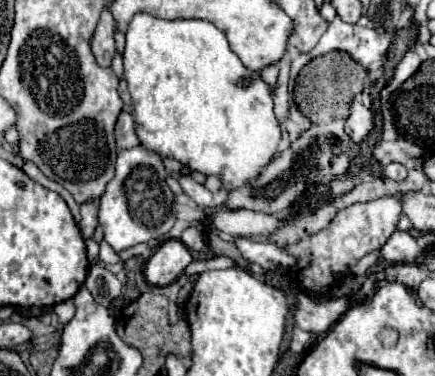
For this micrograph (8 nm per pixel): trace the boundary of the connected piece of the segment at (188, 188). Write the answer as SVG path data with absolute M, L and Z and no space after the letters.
M180 176L178 182L180 182L184 194L188 194L200 208L216 208L228 200L228 192L224 188L220 188L218 192L210 192L202 184L194 182L190 176Z

